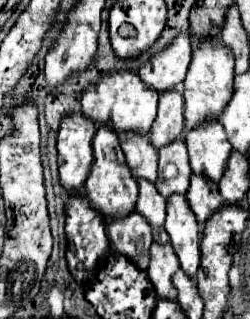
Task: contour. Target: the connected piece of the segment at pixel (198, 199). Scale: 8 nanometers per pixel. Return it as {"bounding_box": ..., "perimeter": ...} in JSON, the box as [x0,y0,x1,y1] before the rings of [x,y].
{"bounding_box":[186,175,222,225],"perimeter":[[[204,175],[190,177],[190,187],[188,187],[186,197],[200,225],[204,225],[208,217],[222,205],[218,185],[212,183],[212,179],[204,179]]]}

